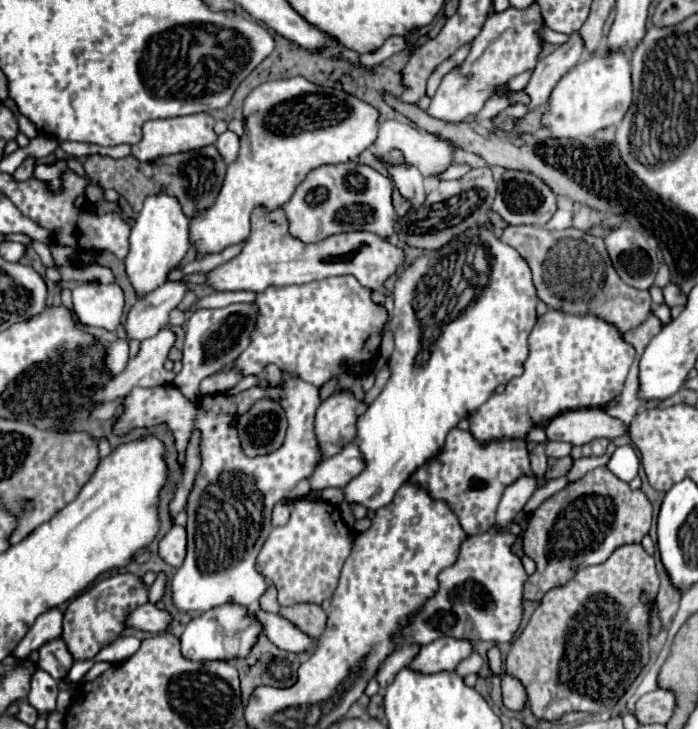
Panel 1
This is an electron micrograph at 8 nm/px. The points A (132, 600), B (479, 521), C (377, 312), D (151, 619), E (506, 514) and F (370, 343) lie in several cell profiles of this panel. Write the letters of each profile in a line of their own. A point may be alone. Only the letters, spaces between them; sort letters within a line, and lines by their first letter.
A
B
C F
D
E

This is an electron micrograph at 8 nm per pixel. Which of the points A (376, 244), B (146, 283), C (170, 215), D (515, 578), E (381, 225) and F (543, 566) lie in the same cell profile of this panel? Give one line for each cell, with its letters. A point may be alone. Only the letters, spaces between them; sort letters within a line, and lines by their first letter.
A
B C
D
E
F

